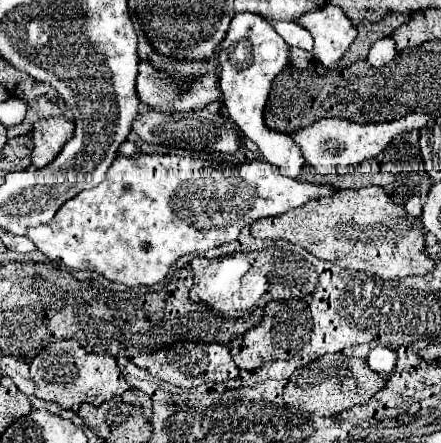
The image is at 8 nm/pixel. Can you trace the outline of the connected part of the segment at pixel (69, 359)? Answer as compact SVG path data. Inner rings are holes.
M59 340L45 346L45 350L41 350L31 362L31 378L35 382L37 398L53 400L63 408L77 408L81 402L91 402L97 406L129 388L113 356L85 352L77 340Z

